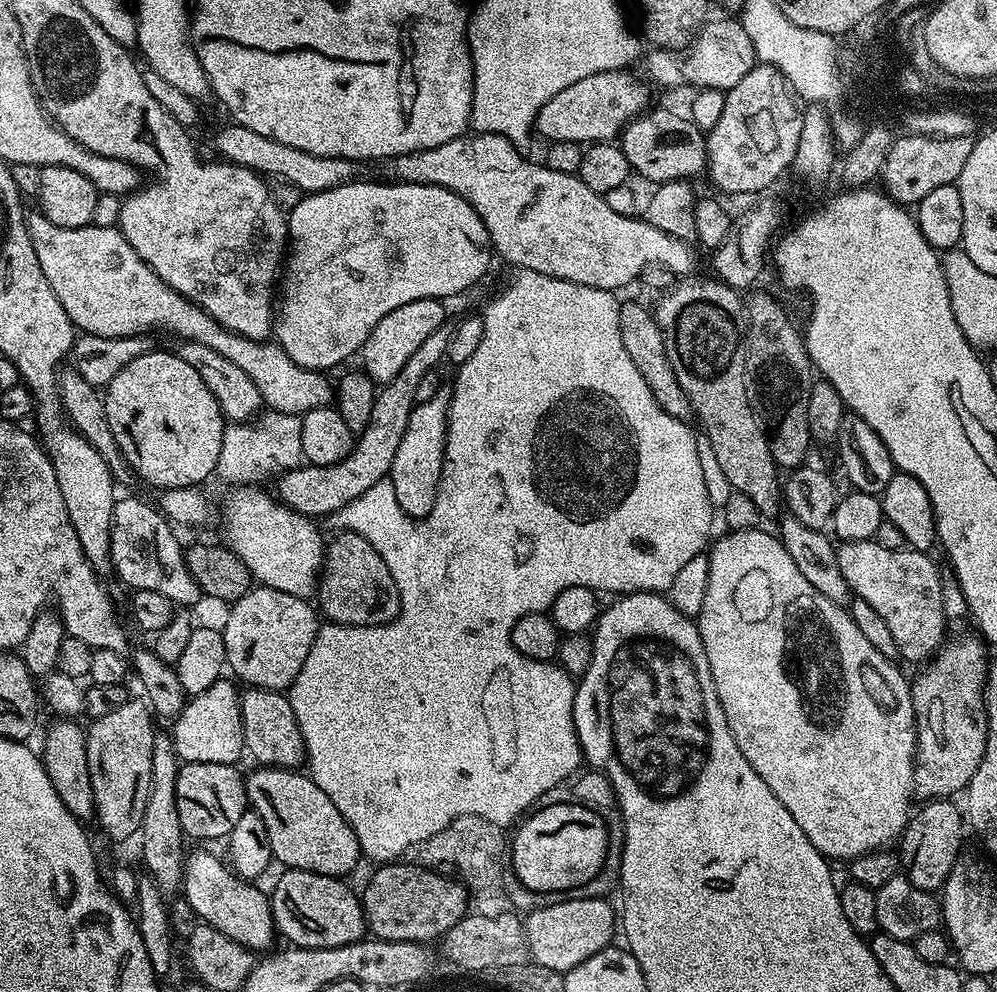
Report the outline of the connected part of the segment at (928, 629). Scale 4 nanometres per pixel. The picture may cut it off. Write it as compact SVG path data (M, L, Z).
M875 539L841 543L836 549L836 557L842 570L842 578L846 578L851 595L870 602L870 606L878 610L882 622L886 622L895 651L900 651L912 664L923 665L931 661L946 640L940 568L931 560L933 557L927 552L915 550L886 550L886 546L877 544Z

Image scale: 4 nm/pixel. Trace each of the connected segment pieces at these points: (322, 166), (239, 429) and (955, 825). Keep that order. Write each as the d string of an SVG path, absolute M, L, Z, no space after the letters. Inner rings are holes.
M229 125L218 131L214 138L214 146L225 161L264 176L267 176L266 174L277 176L278 179L301 188L299 190L301 193L325 192L343 184L350 184L361 175L361 165L357 161L337 156L315 156L306 150L298 150L298 146L286 146L286 142L266 138L265 135L257 134L248 127Z
M270 410L251 422L229 423L223 432L215 475L229 484L248 484L297 467L303 461L301 422L295 413Z
M933 798L923 806L917 807L911 813L909 822L904 828L904 833L900 835L898 841L898 864L903 875L908 877L908 881L914 886L918 886L923 892L935 893L944 887L944 882L955 866L960 851L960 820L962 824L962 812L952 805L953 801L948 798Z

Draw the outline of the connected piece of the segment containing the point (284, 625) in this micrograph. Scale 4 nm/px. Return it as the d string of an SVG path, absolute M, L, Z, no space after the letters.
M254 586L242 598L231 601L232 609L222 623L222 631L227 667L237 681L245 680L245 685L254 688L291 688L314 646L316 631L322 626L317 609L308 603L305 597L263 586Z

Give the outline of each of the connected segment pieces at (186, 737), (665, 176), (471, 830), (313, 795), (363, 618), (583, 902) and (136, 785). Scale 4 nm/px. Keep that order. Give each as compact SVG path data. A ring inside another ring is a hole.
M221 678L210 686L210 690L202 690L202 694L191 697L185 703L179 716L175 717L173 728L170 728L170 735L176 743L176 750L179 759L185 764L194 762L218 762L219 764L236 764L239 756L245 755L242 710L240 709L241 689L231 679Z
M664 108L651 109L636 117L620 136L620 145L633 171L655 185L688 180L707 167L707 139L703 131L688 119Z
M462 818L448 830L440 830L429 837L412 840L396 852L396 862L416 863L421 867L442 868L452 864L464 876L473 911L484 917L497 917L504 913L517 913L518 904L512 900L506 880L506 870L512 868L511 843L484 822L476 818Z
M260 766L247 775L245 788L249 805L266 824L273 857L281 860L285 869L297 868L344 878L362 860L354 830L346 818L342 818L338 806L330 802L326 790L313 782L311 775L291 768Z
M337 531L326 544L324 567L318 577L318 608L334 624L389 624L400 614L400 591L392 571L379 556L378 550L357 532Z
M595 894L580 896L577 900L568 899L572 898L560 898L557 904L534 908L524 920L531 959L561 974L609 947L613 943L612 935L618 932L618 912L608 905L607 899Z
M130 698L118 710L93 721L87 727L87 760L93 788L96 822L114 840L126 840L139 833L150 790L154 716L143 700Z

